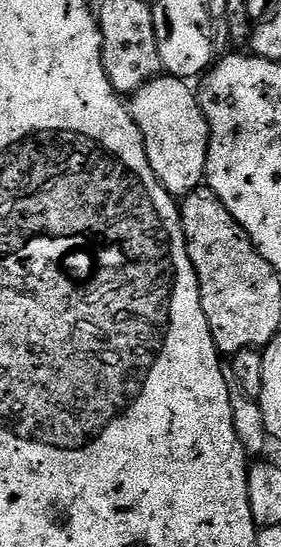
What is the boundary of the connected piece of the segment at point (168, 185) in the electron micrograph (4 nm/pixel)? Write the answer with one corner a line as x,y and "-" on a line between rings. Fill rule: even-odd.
160,75
142,85
129,101
131,118
137,123
143,136
149,167
153,167
153,175
157,175
157,179
163,184
163,190
176,199
186,197
204,184
207,176
207,152
211,142
211,132
199,106
196,90
187,85
190,84
182,77

